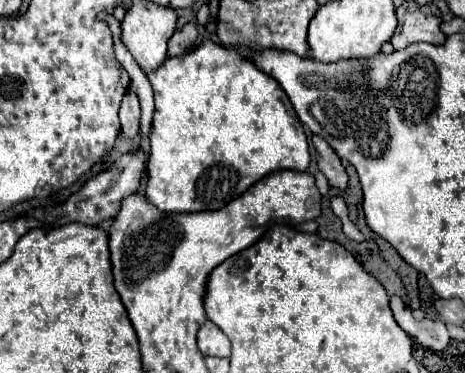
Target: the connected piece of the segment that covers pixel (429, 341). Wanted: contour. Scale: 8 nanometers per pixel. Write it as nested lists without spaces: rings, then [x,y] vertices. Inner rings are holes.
[[[396,295],[390,297],[390,307],[394,313],[396,323],[410,335],[414,337],[420,345],[432,349],[432,351],[444,351],[448,347],[448,329],[442,321],[434,319],[424,319],[416,321],[410,313],[410,309],[404,305],[404,301]]]

